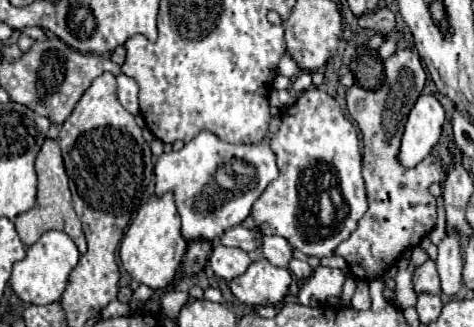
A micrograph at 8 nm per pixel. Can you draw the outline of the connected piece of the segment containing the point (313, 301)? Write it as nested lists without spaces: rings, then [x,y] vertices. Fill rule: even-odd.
[[[315,267],[313,273],[299,287],[299,303],[309,307],[321,307],[329,297],[341,297],[345,273],[331,267]]]

